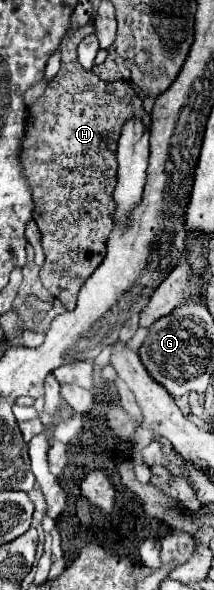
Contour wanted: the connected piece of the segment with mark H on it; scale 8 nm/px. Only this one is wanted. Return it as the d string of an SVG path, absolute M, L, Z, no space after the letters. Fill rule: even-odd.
M87 24L75 32L69 32L61 42L61 70L59 74L47 84L45 94L31 106L31 124L27 126L25 140L23 140L23 174L33 192L33 220L37 222L43 234L43 252L47 256L41 268L41 282L43 286L63 302L67 310L73 310L77 304L79 288L91 276L91 272L103 262L105 256L105 242L113 230L113 184L117 180L117 138L127 120L140 118L150 129L151 117L143 110L143 102L133 90L133 86L125 80L119 82L103 82L93 72L85 70L77 62L77 44L87 36L93 34L93 26Z

